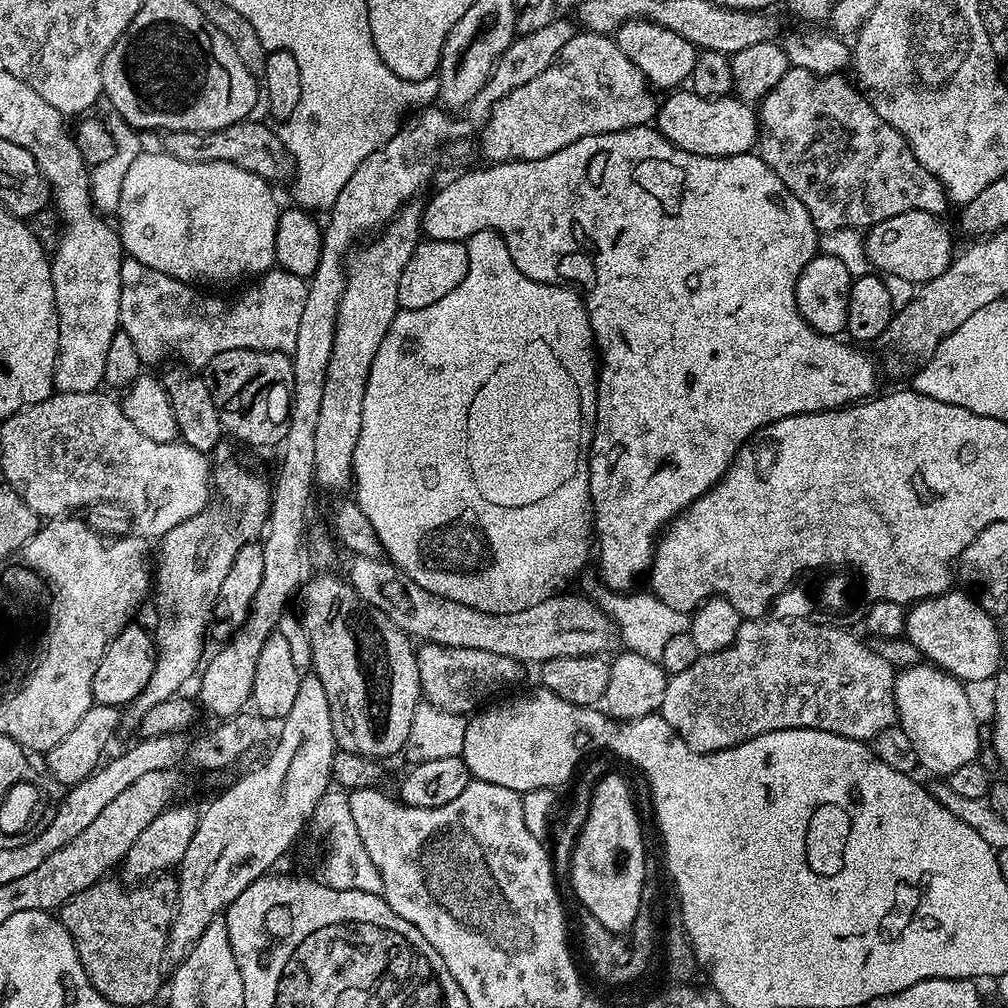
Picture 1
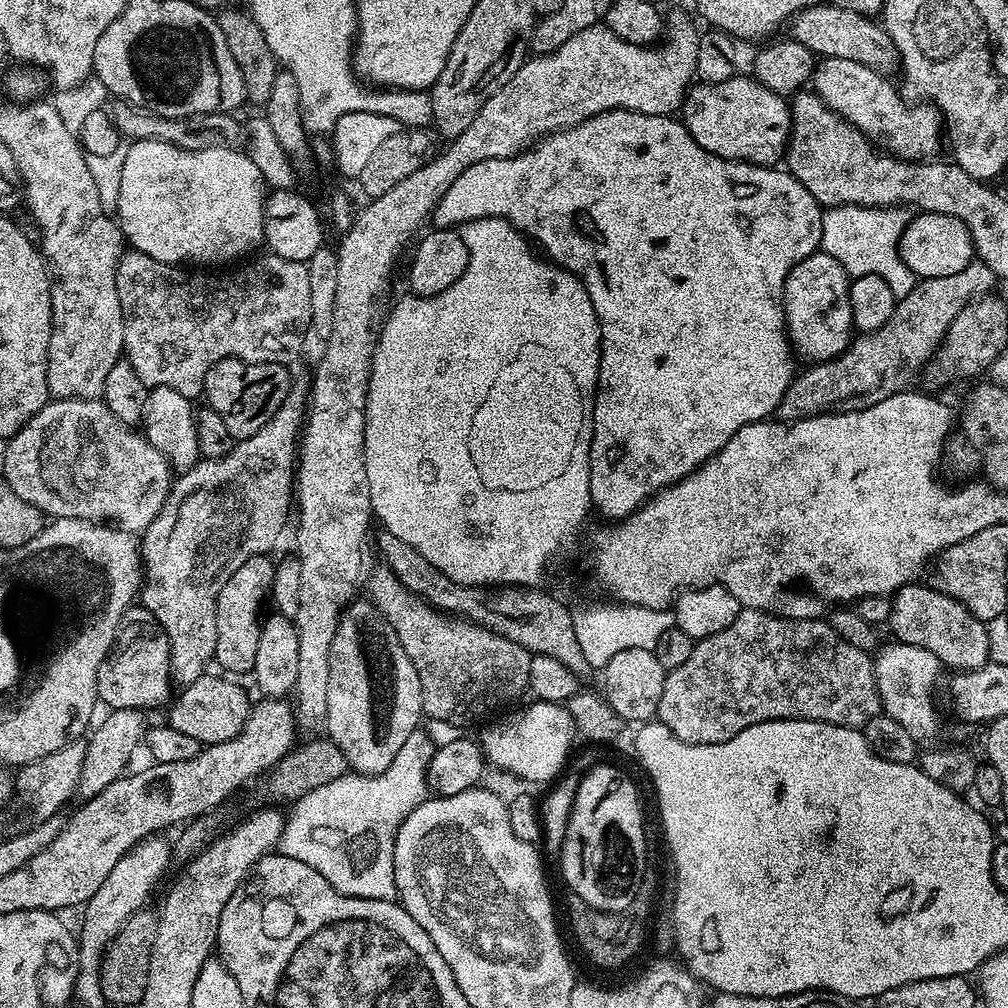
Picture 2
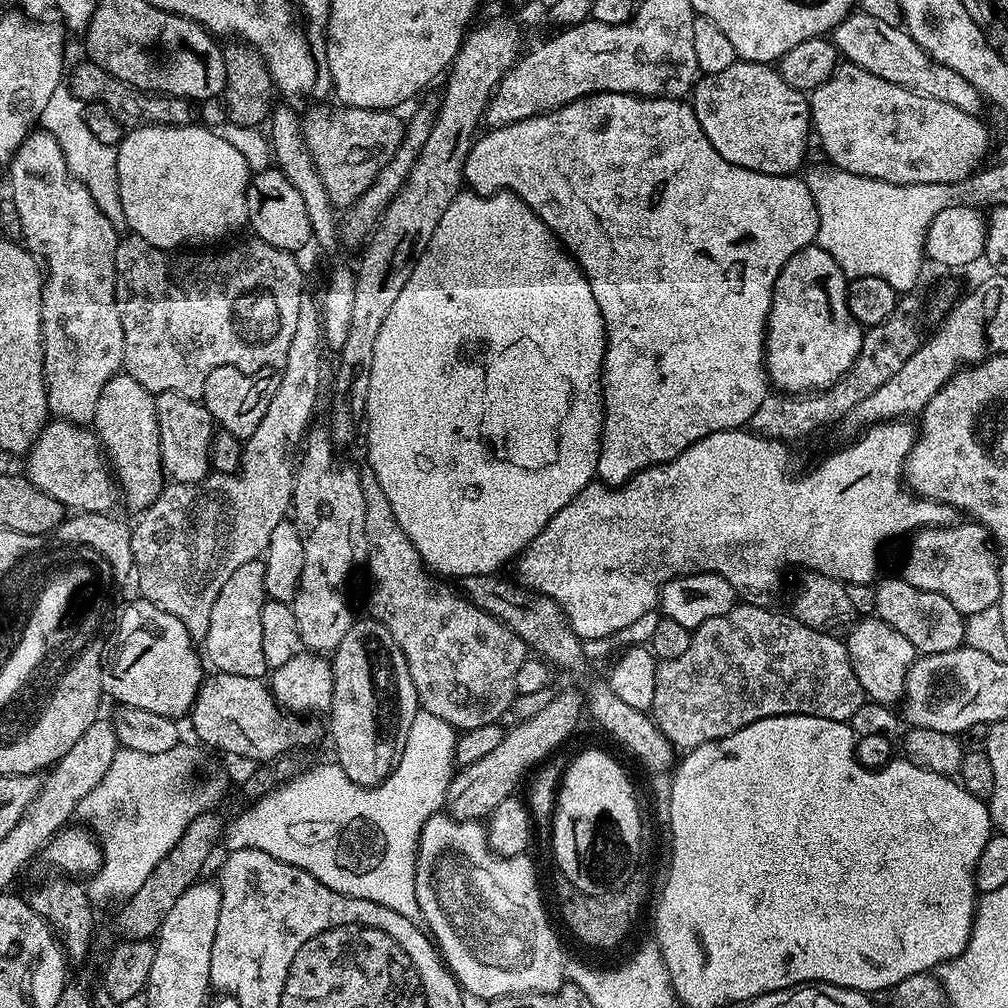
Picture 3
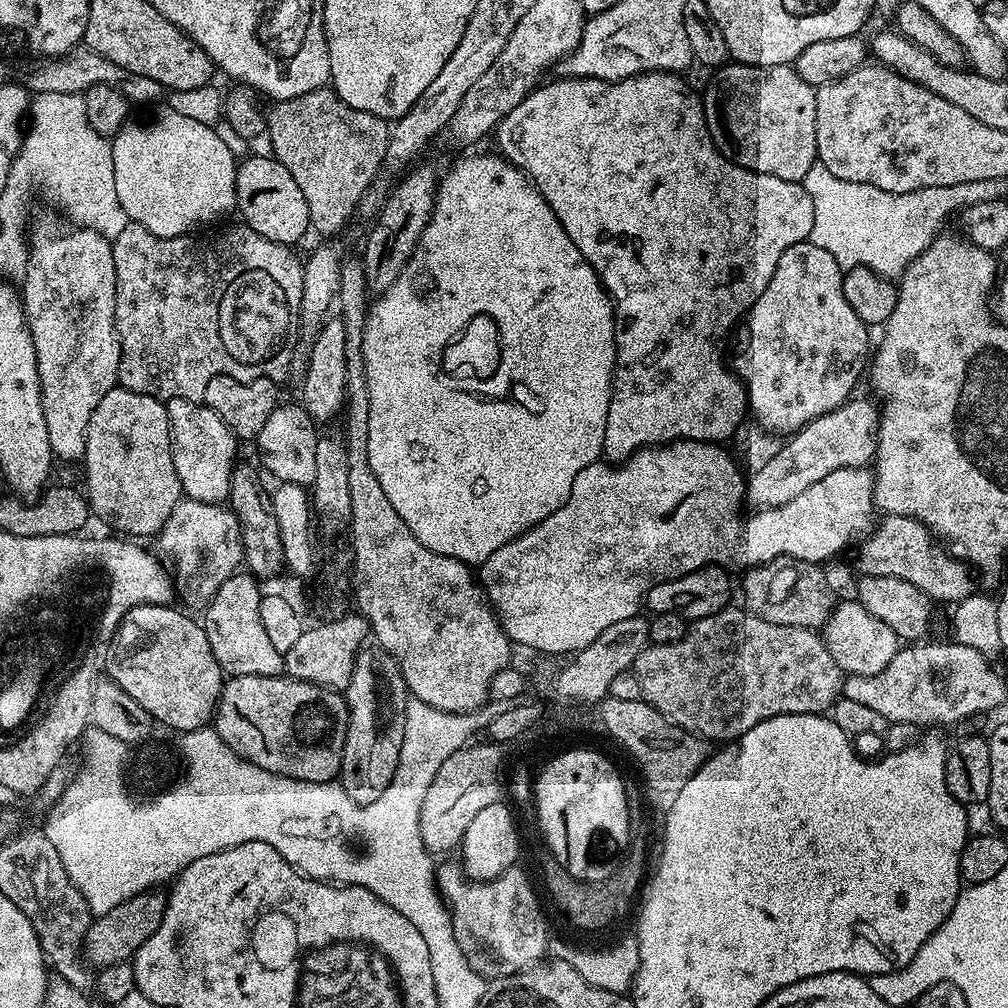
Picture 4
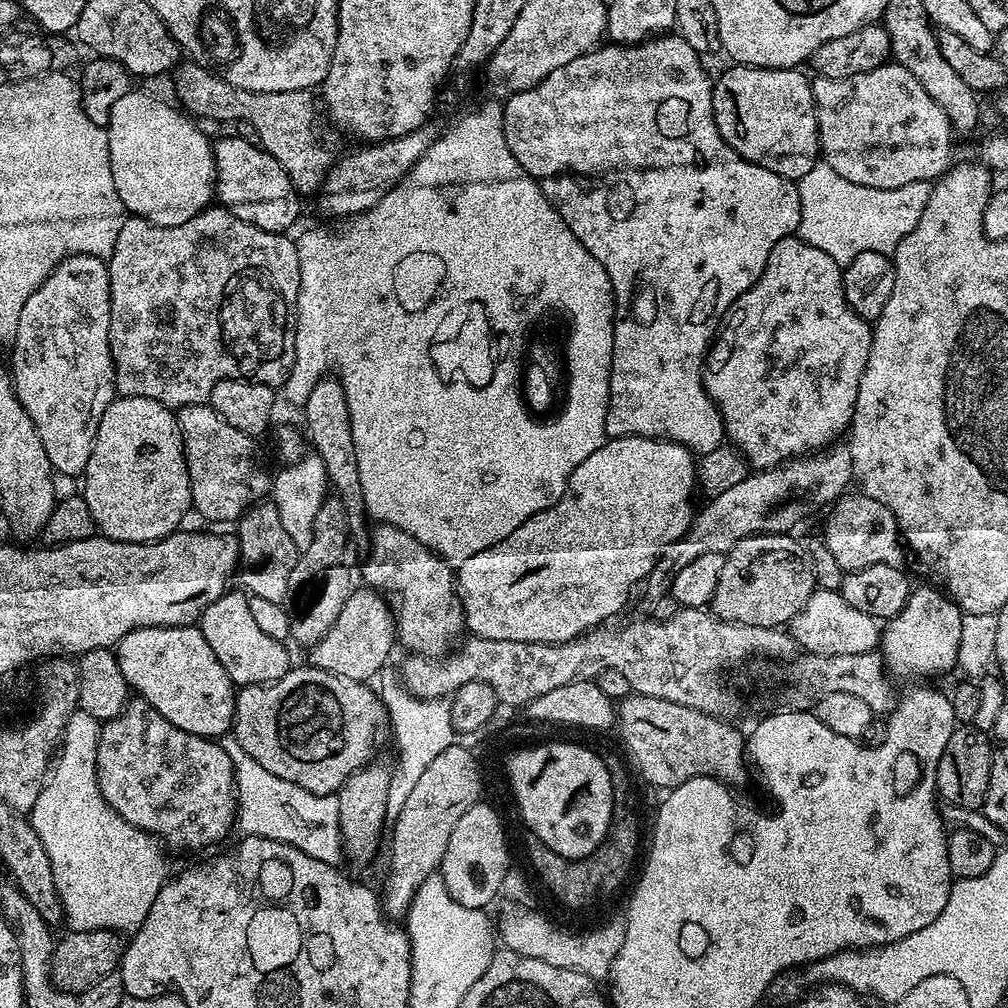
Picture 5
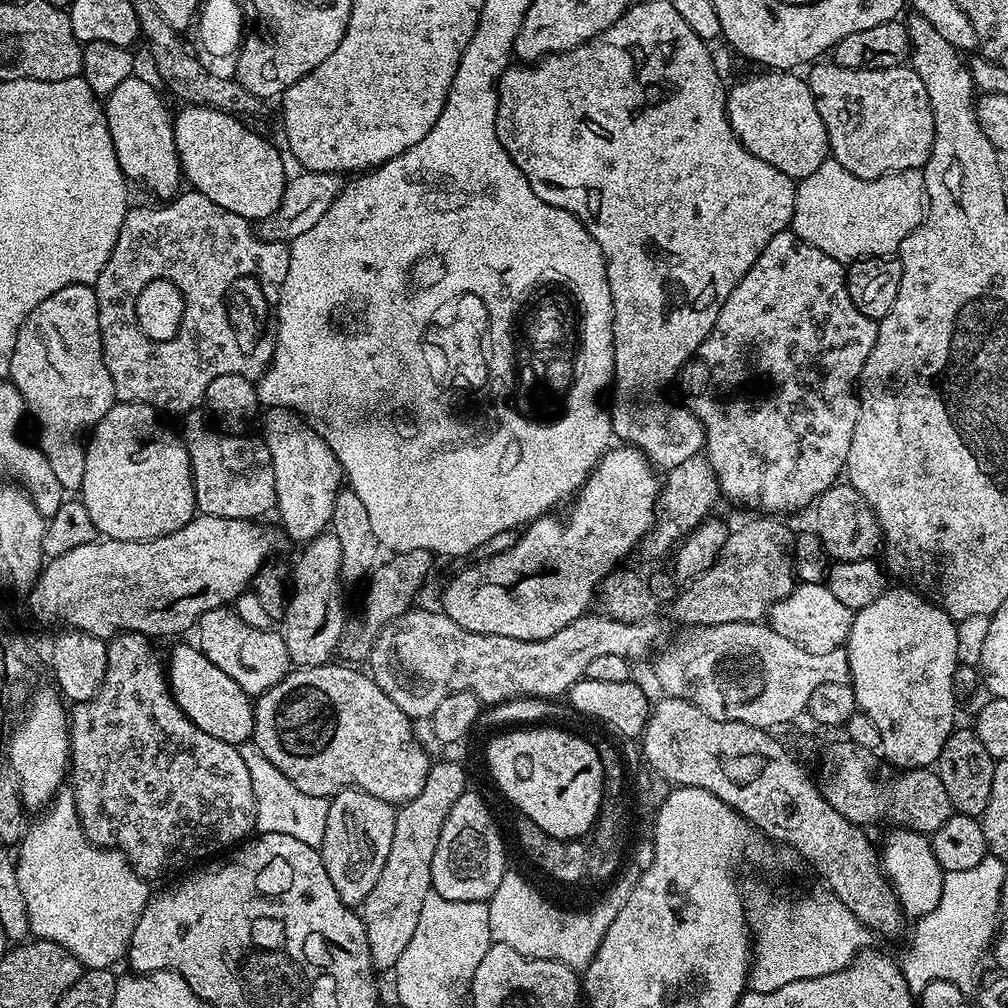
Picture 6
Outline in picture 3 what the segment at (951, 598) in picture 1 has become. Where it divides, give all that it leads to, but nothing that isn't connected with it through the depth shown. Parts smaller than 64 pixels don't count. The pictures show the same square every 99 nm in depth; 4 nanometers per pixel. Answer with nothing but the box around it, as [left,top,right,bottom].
[875,575,966,656]

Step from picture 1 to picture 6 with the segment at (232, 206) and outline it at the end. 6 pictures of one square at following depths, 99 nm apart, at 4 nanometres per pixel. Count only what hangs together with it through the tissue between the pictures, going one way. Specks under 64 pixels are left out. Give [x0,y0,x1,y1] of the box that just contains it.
[103,74,182,202]

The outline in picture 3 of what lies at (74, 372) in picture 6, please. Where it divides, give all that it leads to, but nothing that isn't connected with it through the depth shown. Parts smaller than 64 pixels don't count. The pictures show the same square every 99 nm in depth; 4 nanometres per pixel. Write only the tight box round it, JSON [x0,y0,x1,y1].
[6,130,124,426]

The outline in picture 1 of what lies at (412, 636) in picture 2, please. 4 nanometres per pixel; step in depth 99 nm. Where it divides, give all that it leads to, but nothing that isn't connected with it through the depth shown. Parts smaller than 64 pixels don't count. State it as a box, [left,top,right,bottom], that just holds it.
[416,642,524,716]

